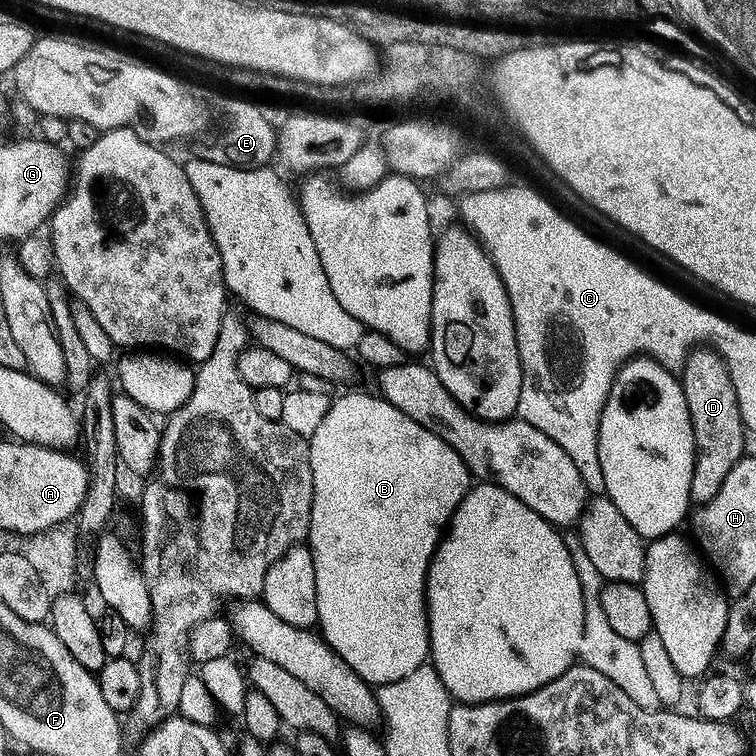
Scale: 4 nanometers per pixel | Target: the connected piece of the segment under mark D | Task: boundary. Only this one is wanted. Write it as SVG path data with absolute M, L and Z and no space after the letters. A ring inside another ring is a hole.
M711 346L693 348L684 359L684 367L678 379L686 394L686 410L690 410L690 422L696 443L690 494L697 505L703 505L714 498L730 470L746 456L744 450L746 429L738 406L738 394L730 378L730 370L724 357L715 348Z

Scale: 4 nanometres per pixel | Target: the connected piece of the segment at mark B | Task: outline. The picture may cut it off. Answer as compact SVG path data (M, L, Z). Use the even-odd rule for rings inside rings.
M348 392L345 396L338 396L332 400L326 418L322 418L318 430L314 430L314 434L308 440L310 470L314 474L314 498L306 544L311 548L314 558L314 578L318 594L318 632L346 662L346 666L353 668L367 684L379 686L398 682L398 678L406 678L406 674L414 674L414 670L418 670L429 659L428 602L426 599L428 567L432 561L432 555L440 546L441 537L449 525L449 520L452 519L456 508L469 492L470 473L466 462L445 440L438 439L433 432L425 432L421 424L397 412L390 401L376 394L371 396L368 392Z

